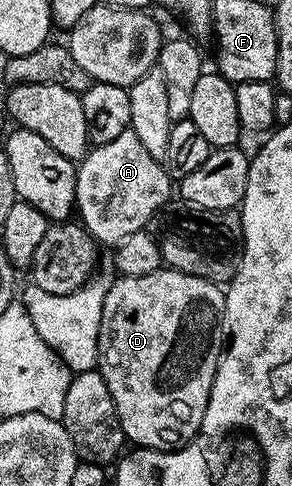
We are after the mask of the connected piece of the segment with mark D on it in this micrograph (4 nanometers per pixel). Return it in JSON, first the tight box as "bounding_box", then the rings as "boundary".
{"bounding_box":[96,268,225,451],"boundary":[[[162,268],[160,270],[156,270],[155,272],[151,272],[147,276],[127,276],[126,278],[122,278],[120,276],[113,278],[113,283],[111,284],[111,288],[105,294],[105,299],[103,300],[103,308],[101,309],[101,323],[99,324],[99,336],[97,337],[97,364],[96,369],[100,370],[101,375],[103,376],[103,380],[107,384],[107,392],[111,392],[111,400],[113,401],[113,407],[117,409],[117,419],[119,420],[119,424],[121,425],[121,431],[125,433],[126,439],[132,445],[137,448],[144,448],[146,450],[163,450],[163,451],[171,451],[178,449],[182,446],[186,446],[188,442],[195,437],[195,435],[199,432],[199,428],[205,423],[203,420],[203,412],[207,412],[207,400],[211,396],[211,384],[215,380],[215,372],[217,371],[217,364],[219,361],[219,346],[217,350],[217,322],[219,326],[219,319],[222,317],[223,311],[225,309],[225,290],[222,289],[220,285],[216,282],[208,282],[206,278],[200,278],[199,276],[191,276],[190,274],[184,274],[183,272],[179,272],[178,270],[170,270],[168,268]]]}

